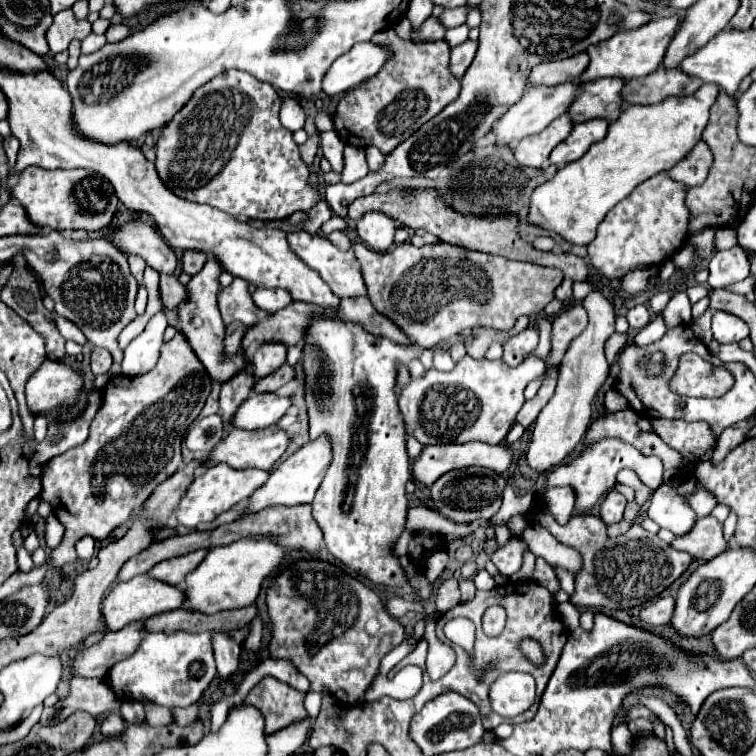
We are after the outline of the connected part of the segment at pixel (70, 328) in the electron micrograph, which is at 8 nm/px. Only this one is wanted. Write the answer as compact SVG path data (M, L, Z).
M55 314L55 322L57 322L57 330L61 332L61 336L65 340L73 340L73 342L77 342L81 346L87 344L87 338L83 338L83 332L73 322L69 322L67 318L61 318L59 314Z

